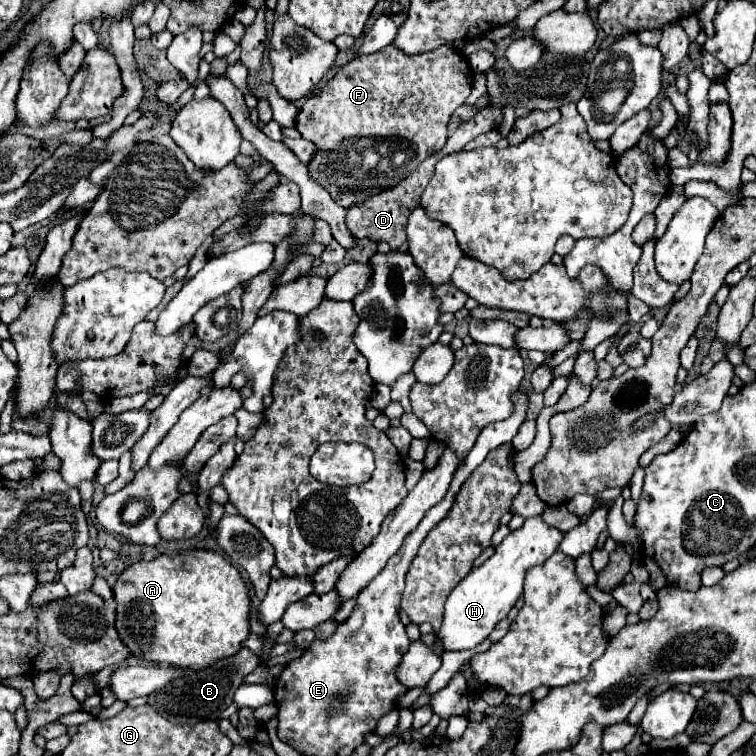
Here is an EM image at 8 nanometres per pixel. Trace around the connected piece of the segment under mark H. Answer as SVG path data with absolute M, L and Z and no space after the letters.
M541 516L527 518L519 530L513 530L497 548L495 554L485 560L479 568L473 568L449 594L445 602L445 614L441 630L435 634L435 644L443 652L459 652L477 648L515 606L523 594L523 578L527 568L543 564L553 552L557 552L563 534L541 522Z

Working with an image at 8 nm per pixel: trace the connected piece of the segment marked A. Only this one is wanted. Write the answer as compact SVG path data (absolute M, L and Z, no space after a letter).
M189 550L177 556L157 556L149 562L135 562L117 578L113 598L117 602L115 628L119 638L129 648L131 656L145 662L201 670L225 656L237 654L249 636L249 590L239 570L227 558L211 550Z

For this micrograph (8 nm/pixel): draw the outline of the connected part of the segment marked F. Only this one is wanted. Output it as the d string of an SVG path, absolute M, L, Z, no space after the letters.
M387 46L369 56L359 56L345 64L315 96L311 96L299 116L295 128L305 140L317 146L317 154L307 164L309 176L329 188L329 196L343 208L371 198L405 180L427 156L445 146L447 125L453 112L462 106L473 88L473 70L461 52L449 46L435 48L425 54L407 56L395 46Z

